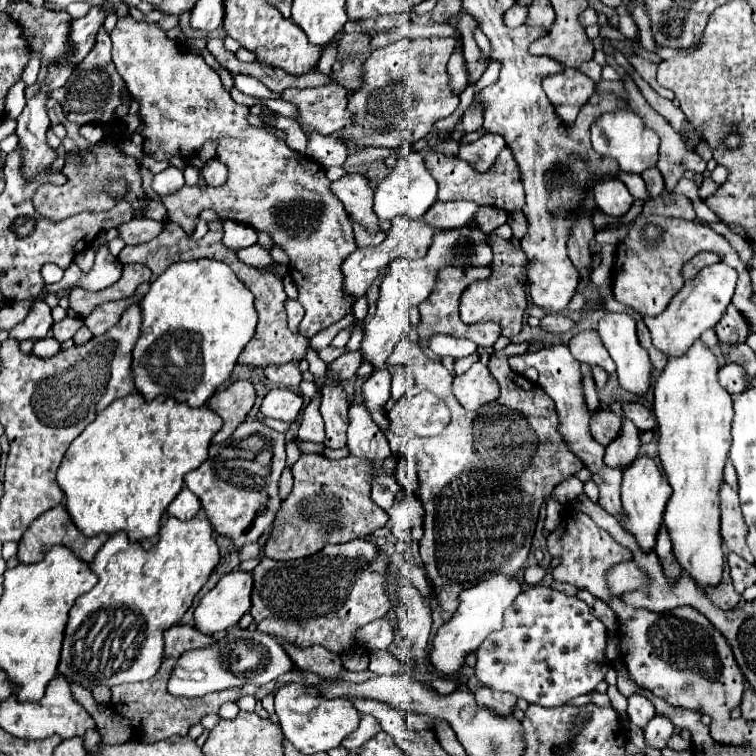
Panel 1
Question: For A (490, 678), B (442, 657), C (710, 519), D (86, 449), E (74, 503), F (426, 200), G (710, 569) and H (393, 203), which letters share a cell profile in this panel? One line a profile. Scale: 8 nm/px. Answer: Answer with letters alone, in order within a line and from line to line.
A
B
C G
D E
F H

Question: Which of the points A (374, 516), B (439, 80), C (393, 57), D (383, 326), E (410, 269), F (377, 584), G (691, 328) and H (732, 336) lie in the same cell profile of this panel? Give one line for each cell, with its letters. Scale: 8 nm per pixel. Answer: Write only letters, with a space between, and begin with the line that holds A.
A
B C
D E
F
G
H

